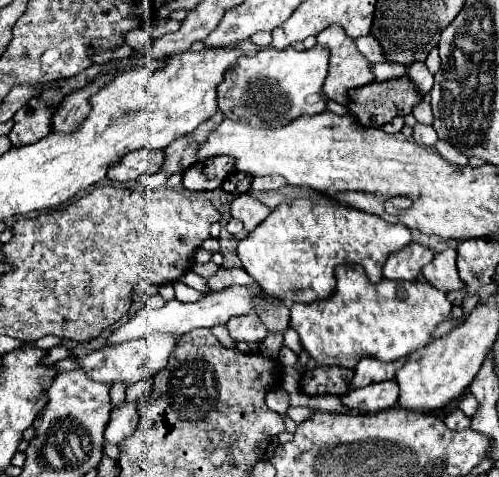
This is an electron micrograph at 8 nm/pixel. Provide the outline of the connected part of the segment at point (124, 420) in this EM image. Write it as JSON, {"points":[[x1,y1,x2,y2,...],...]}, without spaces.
{"points":[[123,403,119,409,111,411,109,425,105,429,105,447,107,445,121,445,125,437,129,437,139,421,139,409,135,403]]}

